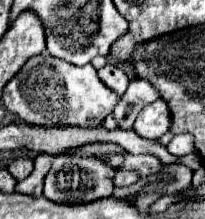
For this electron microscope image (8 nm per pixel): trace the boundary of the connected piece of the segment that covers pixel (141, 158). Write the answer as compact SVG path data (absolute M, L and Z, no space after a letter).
M126 154L126 162L122 168L126 170L136 170L140 176L150 176L150 174L156 174L162 170L162 162L152 156L152 154L138 154L138 156L132 156L132 154Z

